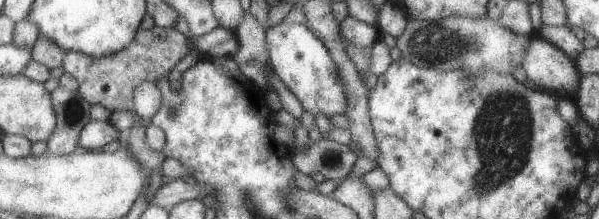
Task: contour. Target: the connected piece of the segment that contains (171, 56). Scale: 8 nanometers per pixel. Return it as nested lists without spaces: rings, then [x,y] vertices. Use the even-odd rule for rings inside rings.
[[[153,27],[150,30],[139,29],[135,34],[135,40],[121,52],[117,54],[109,54],[109,56],[103,56],[103,58],[97,58],[96,56],[87,56],[82,52],[68,50],[65,51],[63,56],[63,70],[69,72],[79,84],[79,92],[81,96],[87,100],[91,105],[101,104],[105,106],[111,112],[119,112],[120,110],[127,111],[137,116],[135,108],[133,108],[133,92],[135,88],[139,88],[143,82],[153,82],[157,84],[159,78],[168,76],[173,67],[188,54],[193,47],[189,38],[185,37],[181,32],[173,28],[161,28]]]

